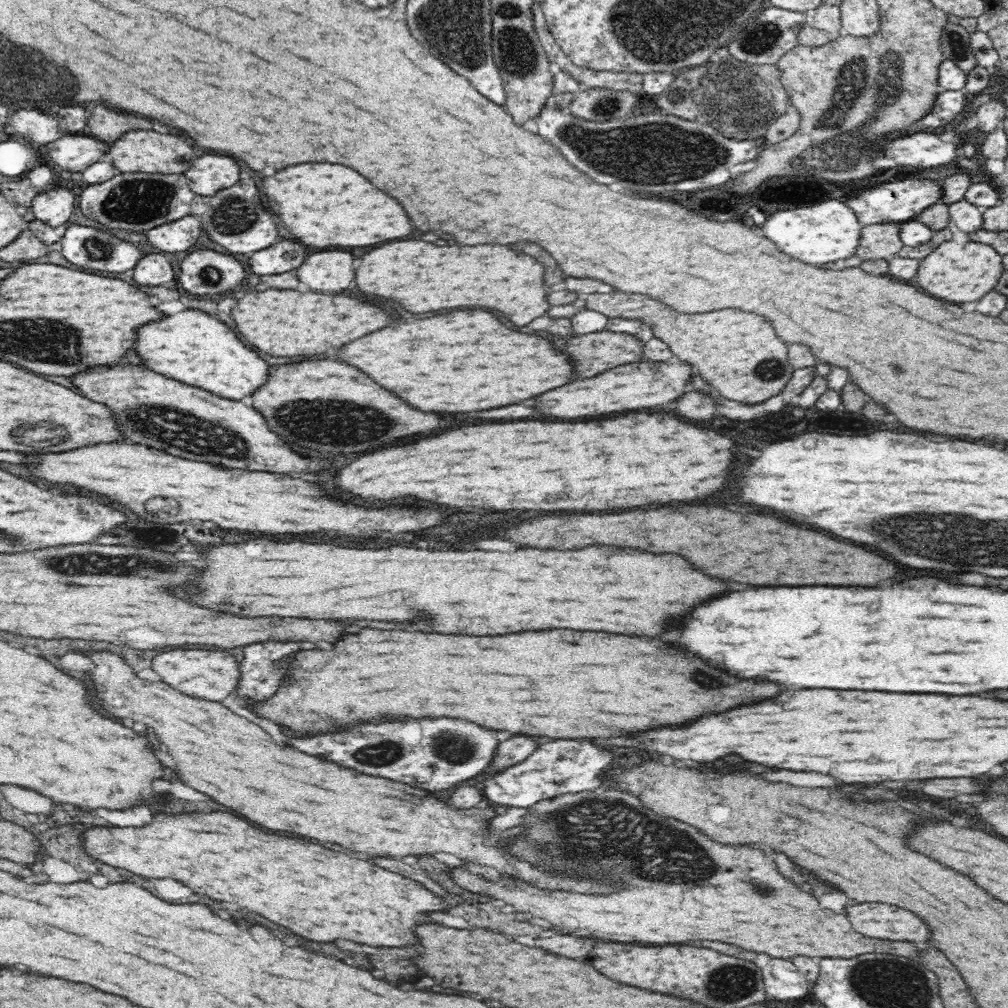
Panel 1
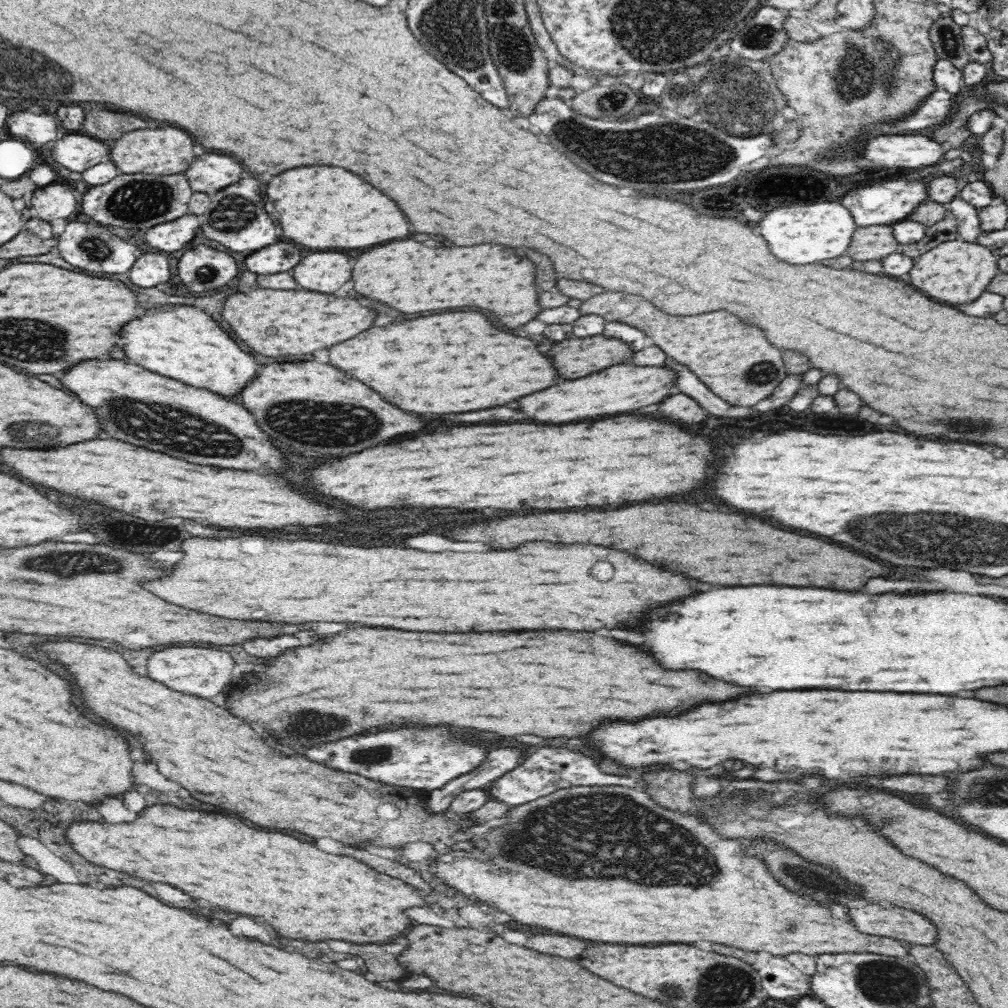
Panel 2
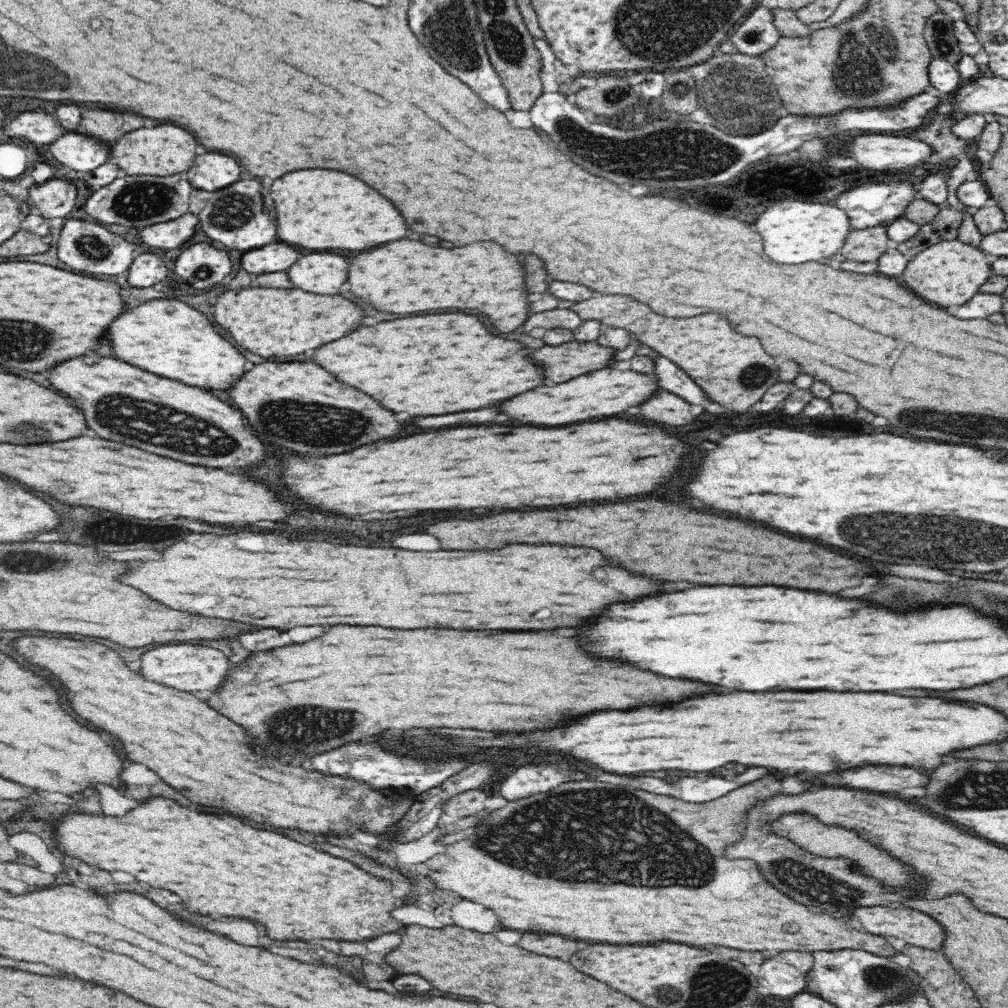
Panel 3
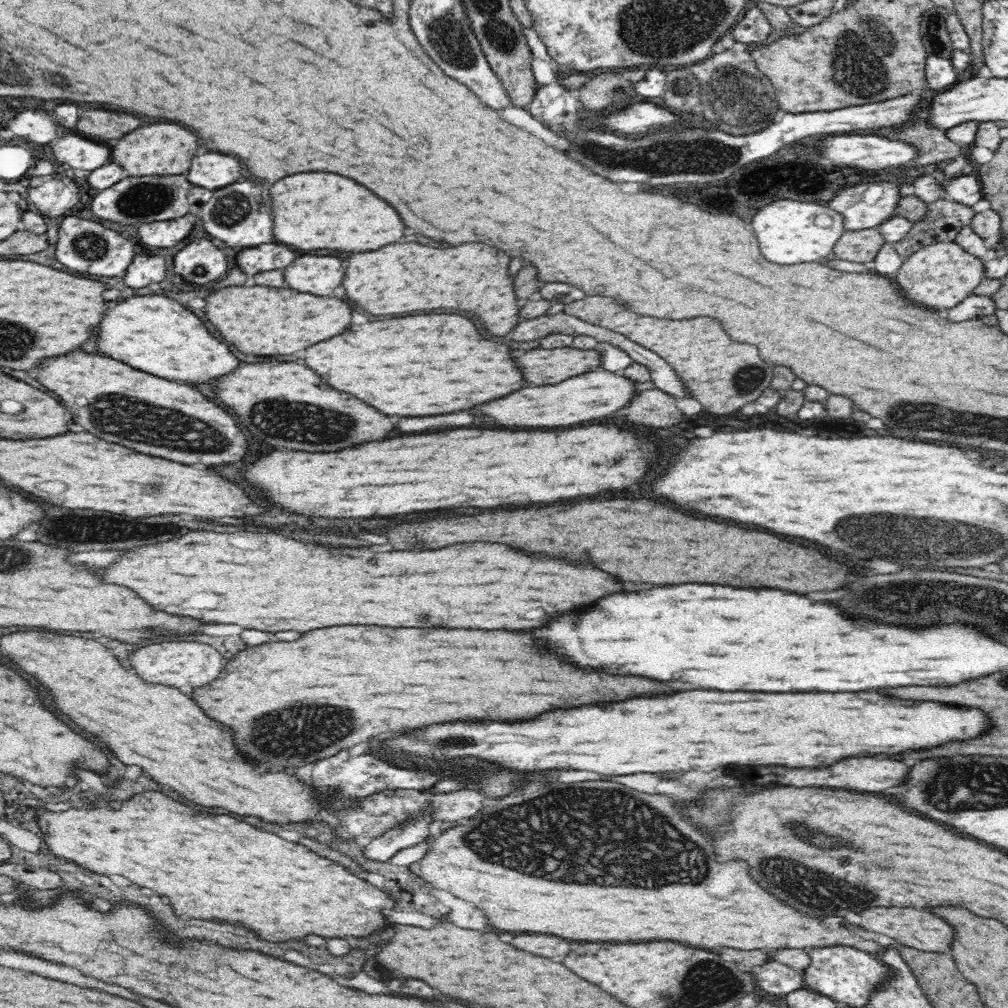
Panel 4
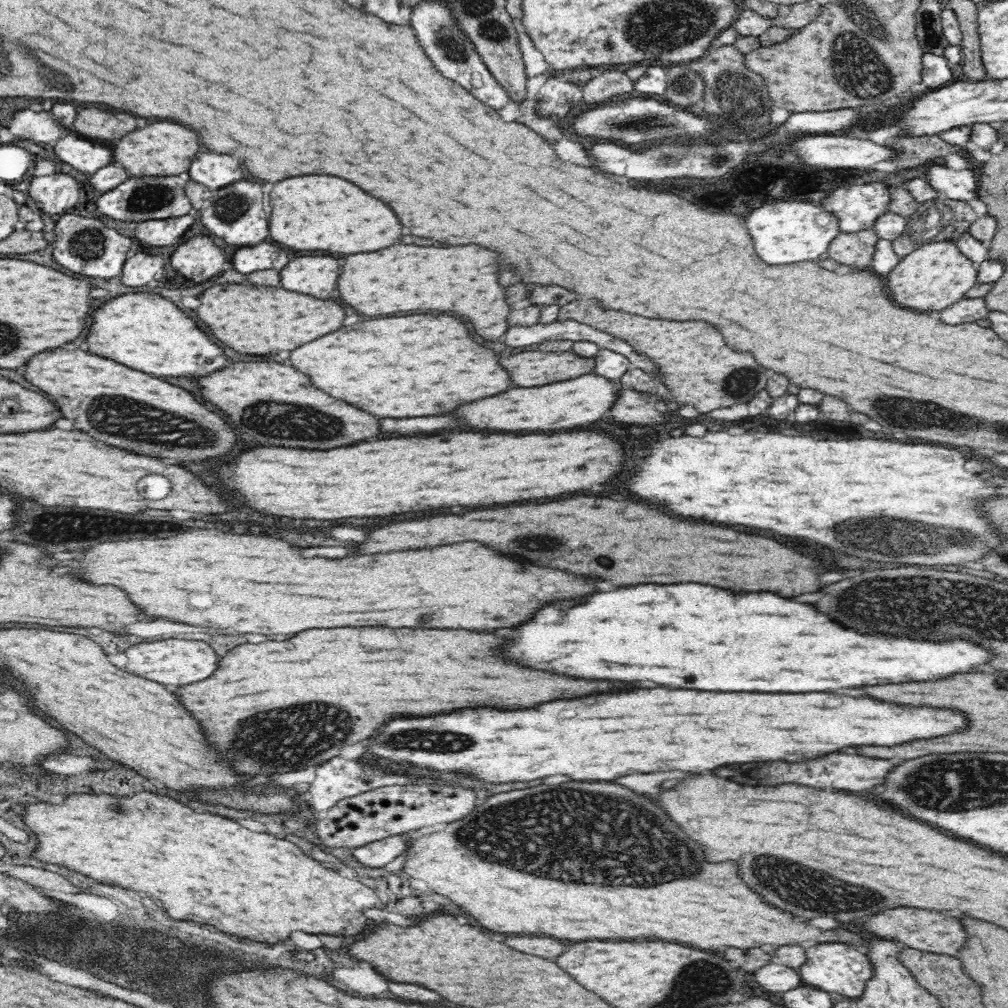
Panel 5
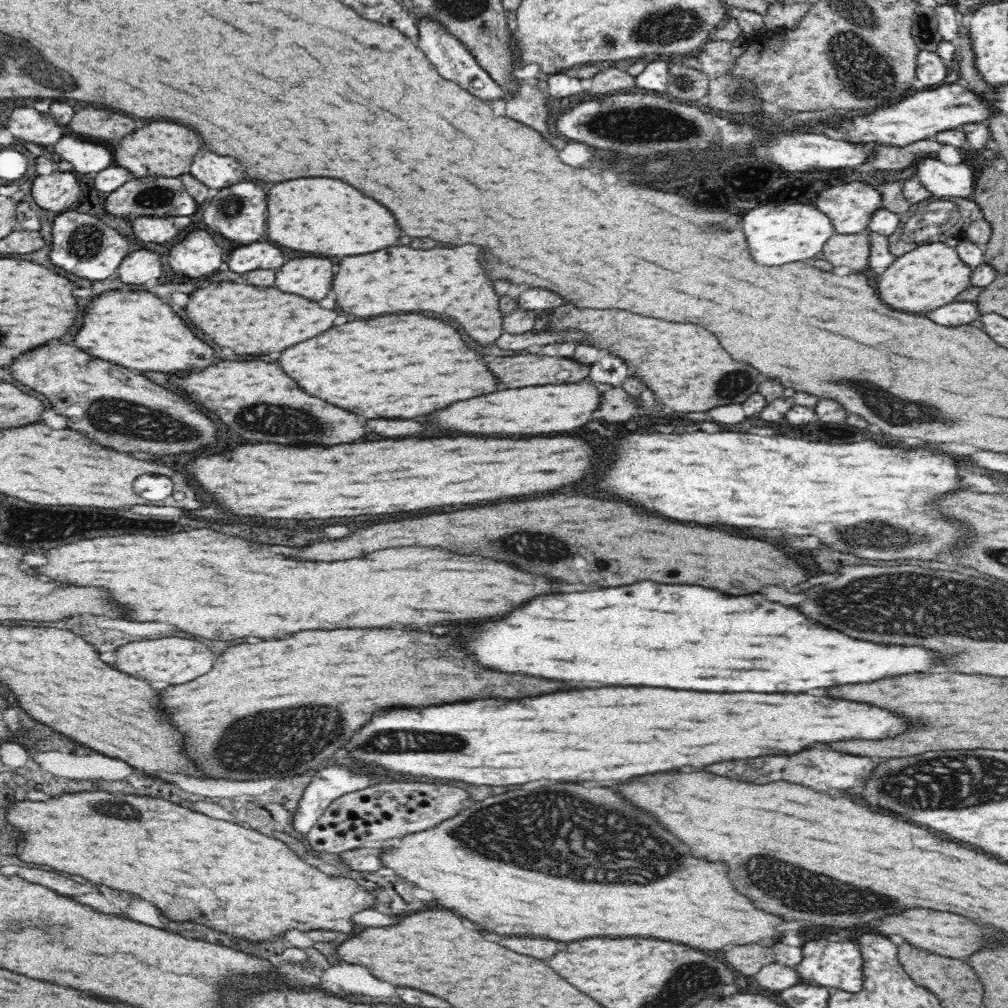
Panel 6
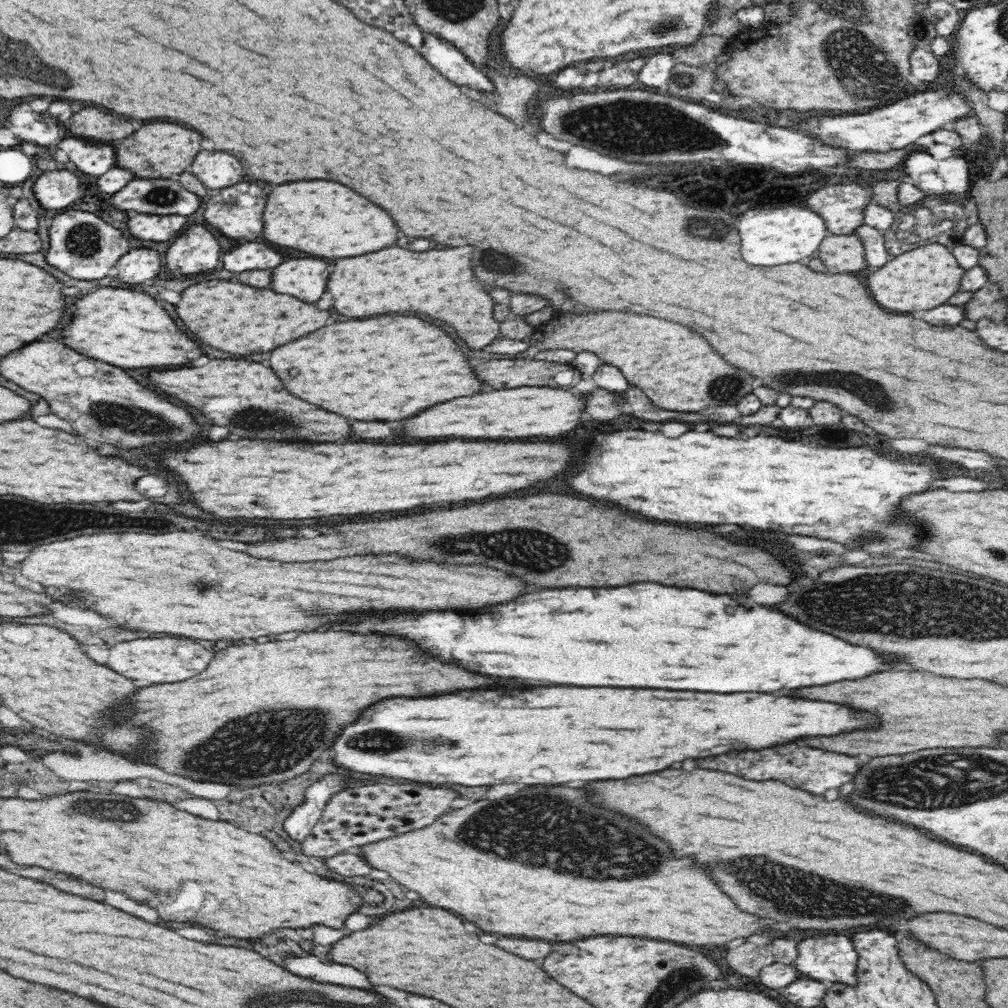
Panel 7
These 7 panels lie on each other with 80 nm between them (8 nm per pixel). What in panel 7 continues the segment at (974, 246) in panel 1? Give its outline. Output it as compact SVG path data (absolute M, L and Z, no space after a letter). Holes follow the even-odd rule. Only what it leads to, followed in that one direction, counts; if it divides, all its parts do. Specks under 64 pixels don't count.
M940 242L891 257L880 270L868 276L868 288L874 300L888 310L894 312L930 310L947 302L948 298L959 290L960 278L964 272L951 254L951 244L944 245Z

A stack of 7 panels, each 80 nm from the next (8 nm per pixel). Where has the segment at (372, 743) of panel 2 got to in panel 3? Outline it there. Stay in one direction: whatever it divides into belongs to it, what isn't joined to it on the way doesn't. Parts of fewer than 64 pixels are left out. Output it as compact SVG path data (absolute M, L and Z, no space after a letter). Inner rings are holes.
M354 741L340 746L340 750L324 752L312 758L314 770L320 774L342 776L342 778L360 781L372 789L408 789L413 794L423 793L440 786L448 776L466 768L466 758L448 758L448 760L419 760L410 756L397 756L382 750L379 744L360 744Z

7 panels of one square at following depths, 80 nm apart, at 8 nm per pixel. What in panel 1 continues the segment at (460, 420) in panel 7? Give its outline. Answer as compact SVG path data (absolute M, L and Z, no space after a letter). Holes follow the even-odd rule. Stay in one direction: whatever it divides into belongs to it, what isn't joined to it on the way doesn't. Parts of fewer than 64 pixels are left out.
M672 360L672 364L666 362L640 361L622 366L616 366L604 374L598 374L594 378L586 380L574 380L566 386L560 386L556 390L550 390L546 394L540 394L534 400L534 408L546 416L546 418L558 418L558 420L572 420L572 418L584 418L584 416L598 416L598 414L610 414L610 412L624 412L624 410L640 410L640 408L652 408L660 404L668 404L688 392L688 380L694 372L692 366L682 364L678 360Z

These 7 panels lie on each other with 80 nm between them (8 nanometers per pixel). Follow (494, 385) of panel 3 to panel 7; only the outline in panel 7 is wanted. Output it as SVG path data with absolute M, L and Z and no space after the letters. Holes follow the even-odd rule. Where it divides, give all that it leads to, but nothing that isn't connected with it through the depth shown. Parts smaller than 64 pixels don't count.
M380 316L380 318L370 318L370 320L348 320L348 322L336 322L336 324L328 324L324 326L322 330L316 330L304 338L296 338L284 346L278 346L276 350L272 350L270 354L270 368L274 370L274 374L284 382L286 390L290 394L294 394L296 398L300 400L306 400L310 404L316 404L318 408L324 408L328 412L336 412L340 416L346 416L346 418L352 418L352 420L364 420L364 422L372 422L372 420L402 420L402 418L408 418L424 408L430 408L434 404L440 404L440 402L446 402L446 400L452 400L452 398L458 398L458 396L470 396L470 394L476 394L482 390L480 382L474 378L474 372L466 360L466 356L458 350L458 344L440 328L420 320L420 318L414 318L414 316Z

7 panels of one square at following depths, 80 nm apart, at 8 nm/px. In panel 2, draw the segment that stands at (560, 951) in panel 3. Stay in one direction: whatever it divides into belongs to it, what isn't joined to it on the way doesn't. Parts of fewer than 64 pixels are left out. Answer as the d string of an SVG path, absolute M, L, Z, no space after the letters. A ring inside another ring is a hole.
M542 934L542 936L528 938L528 942L524 946L538 950L542 954L574 958L588 946L588 942L582 942L582 940L570 938L570 936L560 936L560 934Z

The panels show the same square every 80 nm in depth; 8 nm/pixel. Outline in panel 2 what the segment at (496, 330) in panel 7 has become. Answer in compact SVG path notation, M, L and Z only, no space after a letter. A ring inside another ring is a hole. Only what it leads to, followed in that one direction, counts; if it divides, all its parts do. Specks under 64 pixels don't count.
M398 240L358 256L352 282L358 294L404 314L444 308L482 308L492 312L502 326L518 328L540 313L534 272L536 268L530 260L516 256L512 248L500 244L428 248L416 240Z

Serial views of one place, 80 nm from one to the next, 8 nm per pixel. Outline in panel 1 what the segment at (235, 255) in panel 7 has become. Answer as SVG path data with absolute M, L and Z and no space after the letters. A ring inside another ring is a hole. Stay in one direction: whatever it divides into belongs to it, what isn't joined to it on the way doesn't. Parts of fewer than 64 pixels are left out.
M278 242L250 258L249 266L256 274L282 274L298 268L306 260L306 248L296 242Z

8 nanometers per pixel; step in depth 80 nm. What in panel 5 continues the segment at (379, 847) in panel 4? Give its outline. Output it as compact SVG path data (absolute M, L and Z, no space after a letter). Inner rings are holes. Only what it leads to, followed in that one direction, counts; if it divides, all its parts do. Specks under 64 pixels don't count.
M396 835L353 848L352 855L366 868L383 868L388 862L402 855L404 850L406 850L406 842L400 838L400 835Z

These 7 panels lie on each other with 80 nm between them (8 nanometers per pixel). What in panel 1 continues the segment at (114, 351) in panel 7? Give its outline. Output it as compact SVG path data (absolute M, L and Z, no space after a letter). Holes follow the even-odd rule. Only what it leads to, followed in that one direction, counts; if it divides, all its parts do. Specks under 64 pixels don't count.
M184 310L138 328L136 354L146 368L168 378L204 388L216 396L240 400L250 396L268 378L268 364L256 352L246 348L238 336L220 320L200 310Z

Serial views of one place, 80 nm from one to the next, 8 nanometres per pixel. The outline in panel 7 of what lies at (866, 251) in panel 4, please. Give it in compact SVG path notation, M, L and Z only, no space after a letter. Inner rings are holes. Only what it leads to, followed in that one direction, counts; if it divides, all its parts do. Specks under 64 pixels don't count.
M828 235L818 248L818 258L828 272L858 272L862 268L868 268L864 258L864 250L860 238L850 235Z

